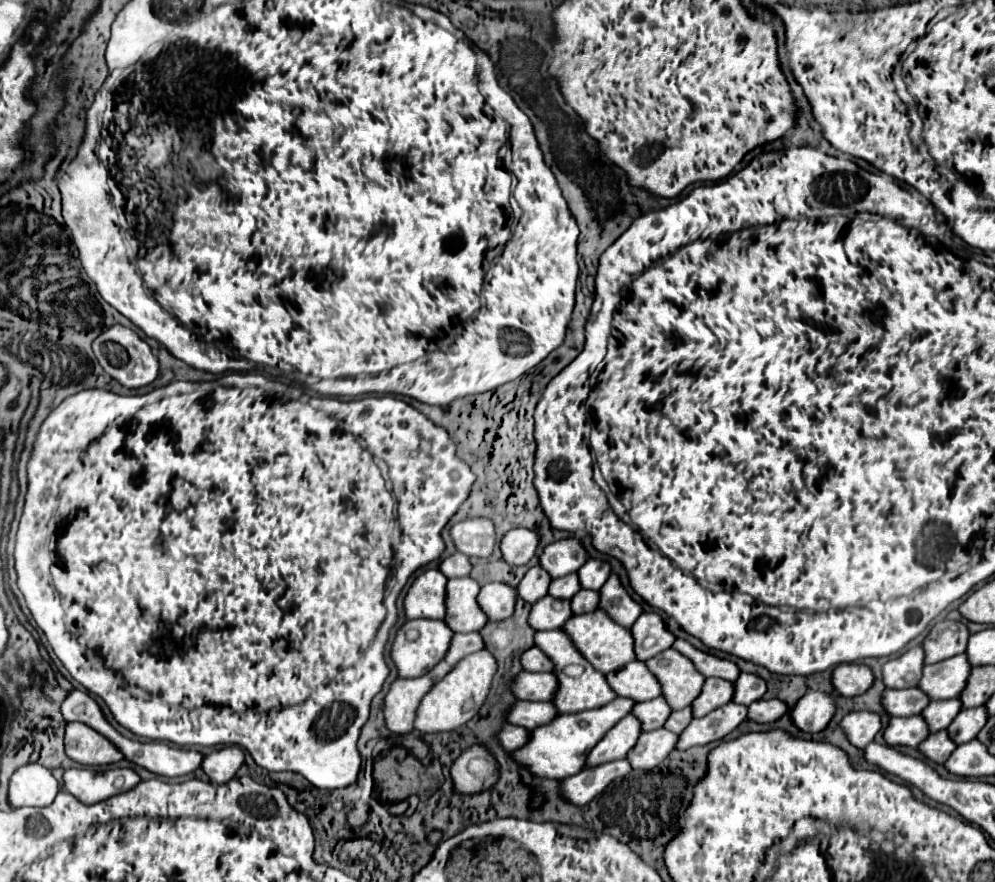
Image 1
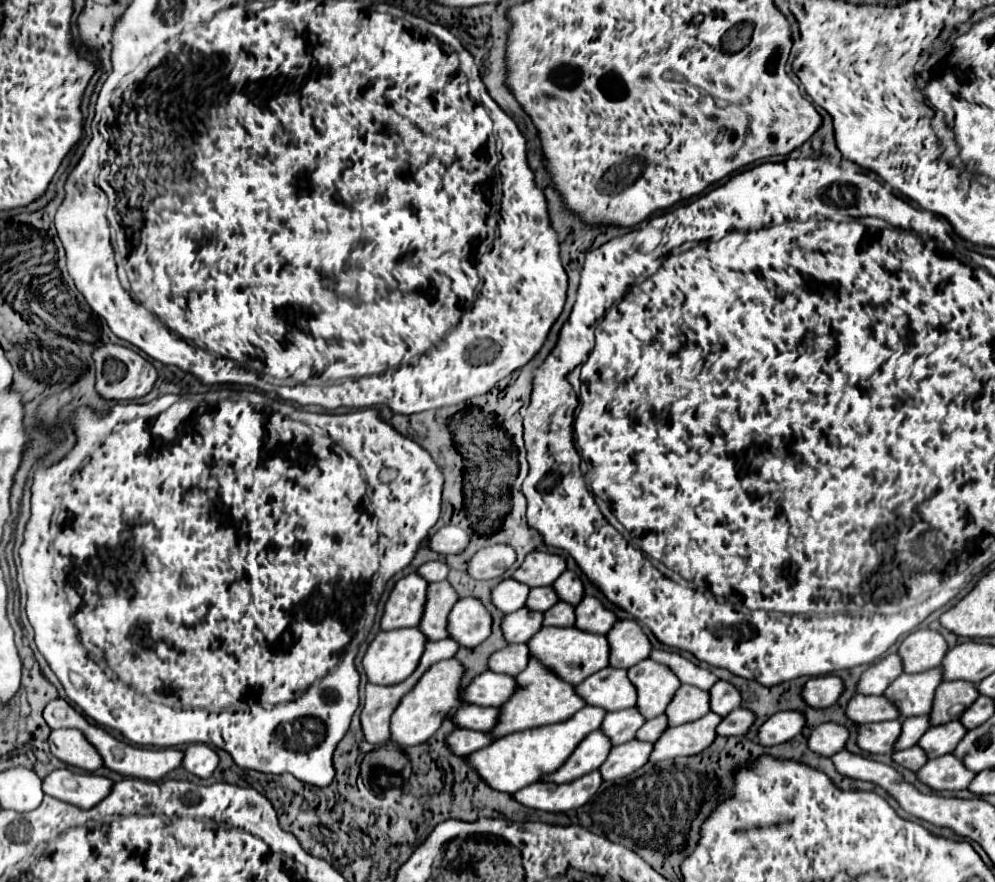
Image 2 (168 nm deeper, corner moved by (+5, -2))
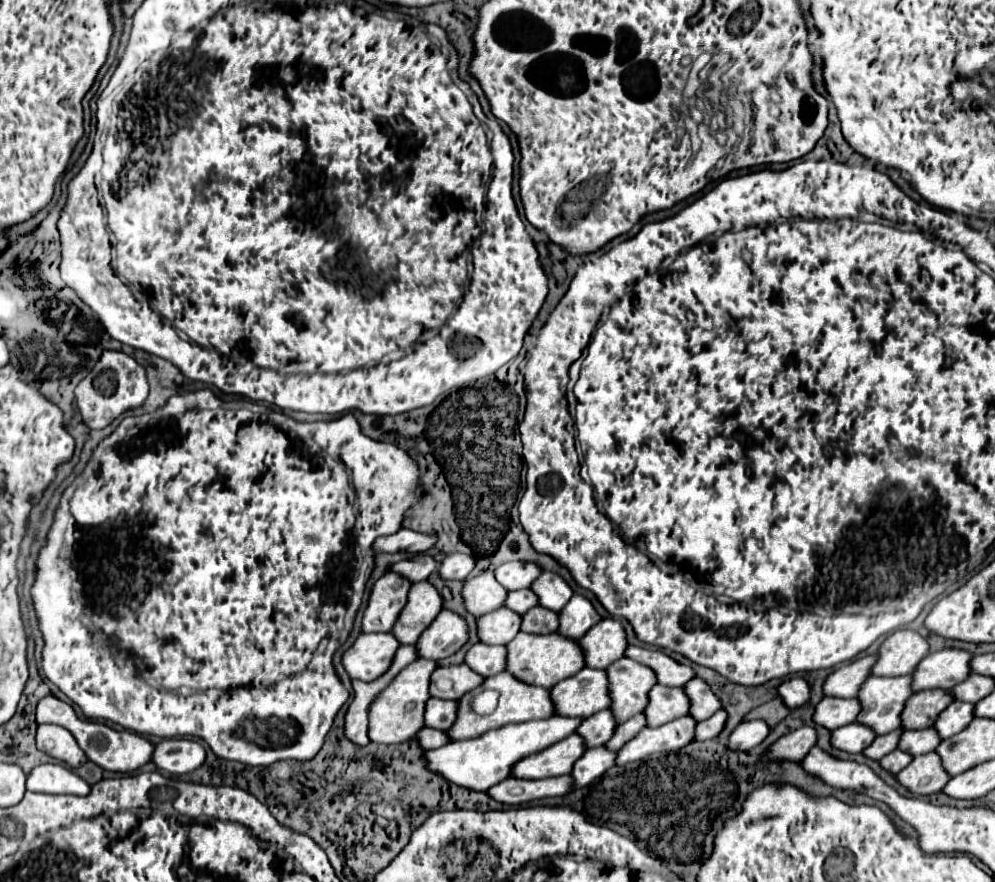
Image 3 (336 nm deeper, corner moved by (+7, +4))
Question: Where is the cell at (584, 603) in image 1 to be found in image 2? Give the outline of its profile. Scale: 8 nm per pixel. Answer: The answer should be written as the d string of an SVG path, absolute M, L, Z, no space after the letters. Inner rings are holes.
M559 600L553 608L545 612L543 626L563 626L563 628L575 626L575 606Z

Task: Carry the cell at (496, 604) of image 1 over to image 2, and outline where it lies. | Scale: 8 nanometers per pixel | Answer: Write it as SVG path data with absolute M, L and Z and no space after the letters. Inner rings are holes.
M461 598L449 614L449 634L461 646L477 646L489 634L493 626L491 612L483 606L479 598Z

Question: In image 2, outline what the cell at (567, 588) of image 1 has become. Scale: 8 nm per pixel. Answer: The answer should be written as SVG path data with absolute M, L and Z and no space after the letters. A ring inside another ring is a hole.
M541 586L541 588L533 588L529 592L529 600L527 600L527 608L531 610L549 610L553 604L557 604L557 592L553 592L551 586Z

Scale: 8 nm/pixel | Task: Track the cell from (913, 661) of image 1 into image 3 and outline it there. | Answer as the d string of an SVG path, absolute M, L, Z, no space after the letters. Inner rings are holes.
M865 656L837 668L825 678L823 694L833 698L855 698L859 692L859 686L869 676L873 662L875 662L875 656Z

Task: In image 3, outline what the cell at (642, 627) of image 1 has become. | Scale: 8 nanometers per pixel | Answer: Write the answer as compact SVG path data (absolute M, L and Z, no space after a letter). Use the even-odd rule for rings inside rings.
M613 620L597 622L583 638L577 640L583 646L583 656L587 658L587 668L605 670L611 662L619 660L627 648L623 626Z

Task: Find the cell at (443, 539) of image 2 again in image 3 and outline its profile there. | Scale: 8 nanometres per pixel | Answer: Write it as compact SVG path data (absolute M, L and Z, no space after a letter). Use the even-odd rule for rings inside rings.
M399 530L391 536L381 536L373 542L375 552L409 552L409 554L421 554L429 550L437 542L435 536L419 534L413 530Z

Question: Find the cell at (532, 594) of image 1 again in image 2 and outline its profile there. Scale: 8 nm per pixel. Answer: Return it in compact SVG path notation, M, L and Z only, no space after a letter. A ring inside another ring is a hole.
M505 578L499 586L493 588L493 604L505 614L515 612L525 606L525 600L529 598L529 590L531 588L527 584L521 584L519 580L513 578Z

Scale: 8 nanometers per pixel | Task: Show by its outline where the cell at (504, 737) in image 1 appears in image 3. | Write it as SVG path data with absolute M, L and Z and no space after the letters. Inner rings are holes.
M423 728L419 730L419 734L415 734L415 740L419 742L419 746L423 750L431 750L431 748L439 748L443 744L449 742L449 738L445 736L443 730L433 730L433 728Z

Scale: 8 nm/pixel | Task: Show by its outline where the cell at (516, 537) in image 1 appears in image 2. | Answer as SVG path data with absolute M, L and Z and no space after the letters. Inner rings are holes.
M493 544L481 548L469 562L469 574L477 580L491 580L499 578L509 570L517 560L517 554L509 544Z

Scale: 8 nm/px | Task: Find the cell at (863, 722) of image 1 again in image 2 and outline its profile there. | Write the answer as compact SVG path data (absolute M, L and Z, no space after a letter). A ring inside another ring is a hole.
M837 722L819 724L809 736L809 748L821 756L833 756L841 752L849 740L849 730Z

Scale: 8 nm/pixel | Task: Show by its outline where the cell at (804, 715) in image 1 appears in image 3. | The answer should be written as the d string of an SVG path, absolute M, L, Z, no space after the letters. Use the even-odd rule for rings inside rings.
M763 720L741 722L731 732L731 736L727 740L727 746L731 746L731 750L751 750L759 742L763 742L767 734L769 734L769 728L767 728L767 724Z

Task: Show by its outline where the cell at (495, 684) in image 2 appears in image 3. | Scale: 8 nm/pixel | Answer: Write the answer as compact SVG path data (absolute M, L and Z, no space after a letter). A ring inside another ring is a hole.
M467 664L459 666L437 666L431 674L431 696L443 698L443 700L459 700L465 692L473 690L483 682L479 674L475 674Z

